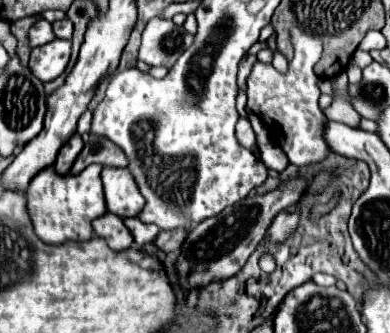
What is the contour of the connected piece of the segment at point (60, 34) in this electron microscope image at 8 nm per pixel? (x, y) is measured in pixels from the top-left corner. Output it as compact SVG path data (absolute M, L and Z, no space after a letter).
M68 18L58 20L58 22L54 22L52 26L54 26L54 34L56 34L56 38L66 38L66 40L72 38L72 22L70 22Z

